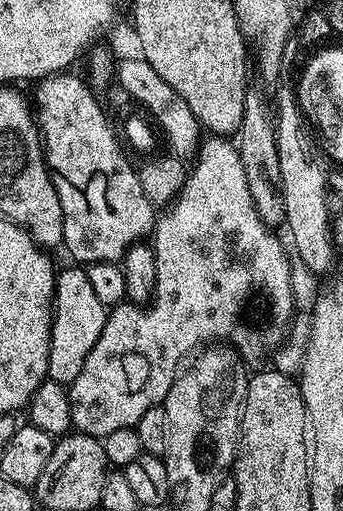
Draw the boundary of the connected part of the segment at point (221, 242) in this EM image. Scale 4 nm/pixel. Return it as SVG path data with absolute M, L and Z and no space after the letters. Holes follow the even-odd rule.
M226 135L207 136L198 146L194 163L194 166L192 164L189 166L186 182L182 184L182 190L178 196L161 210L160 216L154 222L152 244L156 255L156 275L159 277L154 298L150 300L149 305L123 303L113 306L107 312L104 331L100 331L100 339L96 339L96 347L92 347L92 351L88 351L88 359L84 359L84 367L80 370L80 375L76 375L76 379L68 386L70 406L72 407L72 426L79 433L86 433L90 437L101 439L112 435L112 431L120 431L120 427L135 428L140 415L144 415L144 411L165 402L168 391L178 378L187 358L211 343L235 345L235 347L230 347L236 350L237 356L243 362L262 361L269 353L274 353L281 347L282 340L285 339L286 332L290 329L290 320L294 317L294 277L290 274L290 261L286 258L286 249L282 246L281 239L274 234L277 232L271 226L266 225L264 219L260 219L260 211L256 211L256 203L252 203L252 191L248 189L248 178L244 173L244 163L237 144ZM166 277L198 277L198 289L193 289L192 286L185 285L182 281L169 281Z

